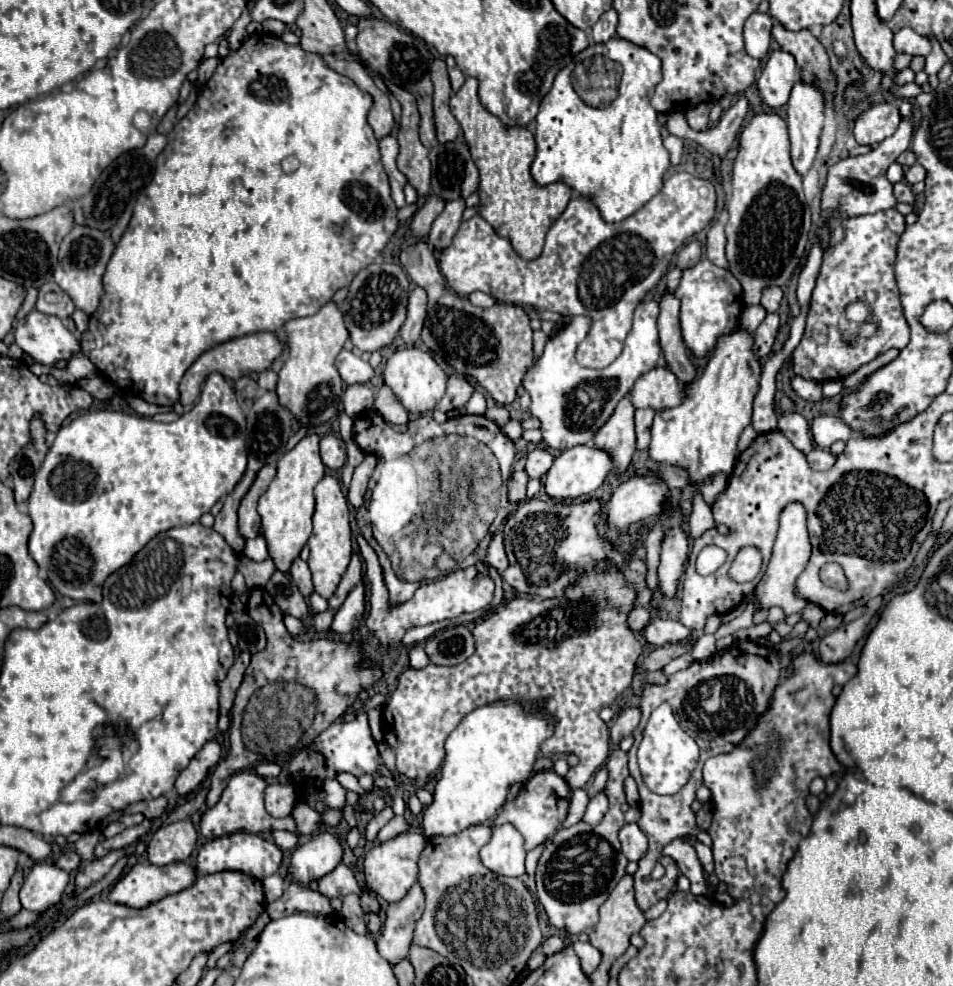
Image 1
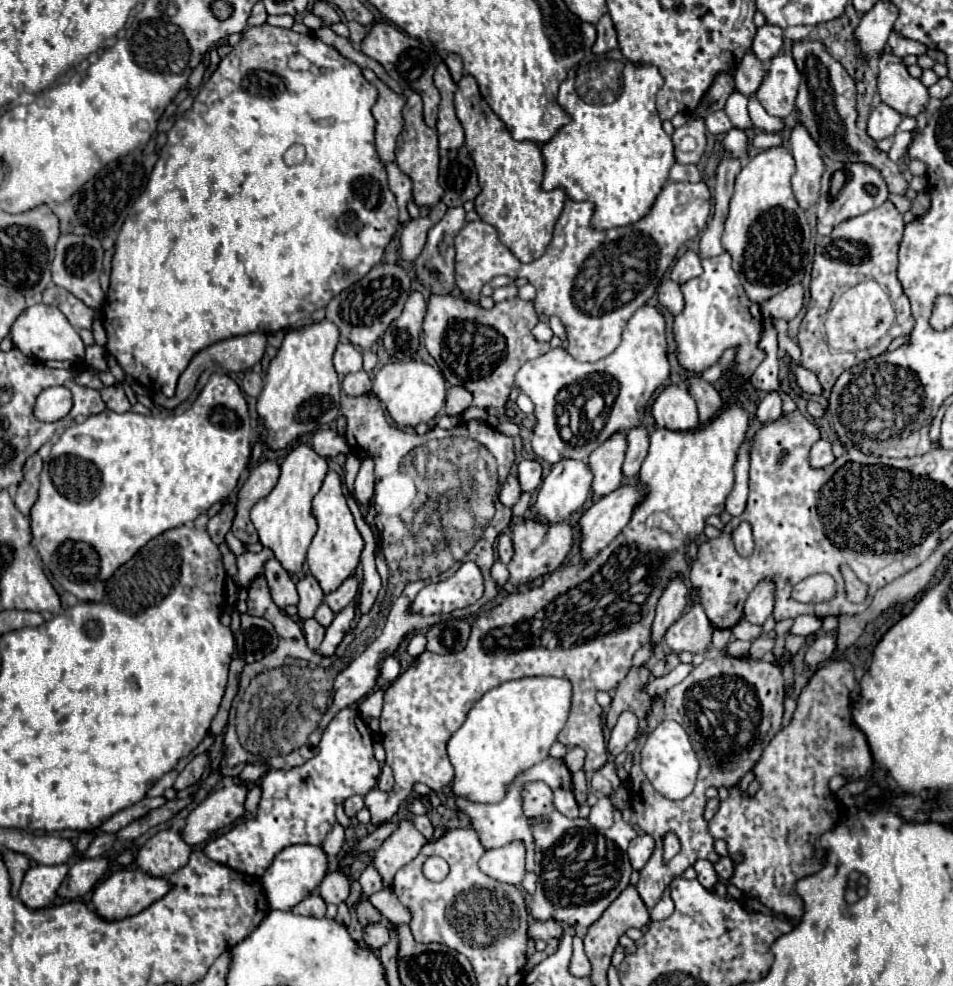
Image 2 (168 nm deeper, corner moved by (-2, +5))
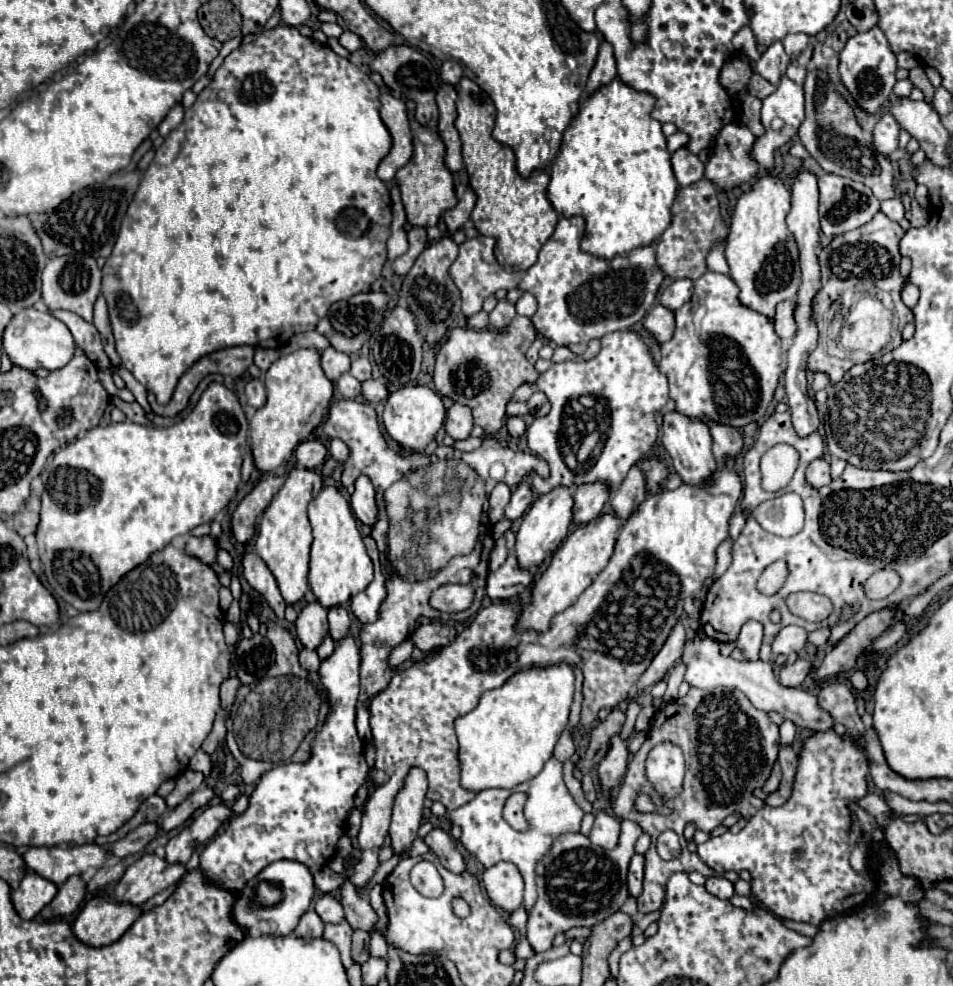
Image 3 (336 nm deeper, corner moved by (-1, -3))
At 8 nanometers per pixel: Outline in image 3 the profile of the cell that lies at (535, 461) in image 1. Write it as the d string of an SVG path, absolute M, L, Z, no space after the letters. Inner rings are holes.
M521 482L515 488L515 492L511 496L511 502L505 508L505 518L509 518L509 520L521 518L527 512L527 508L531 506L531 502L533 502L533 490L527 482Z

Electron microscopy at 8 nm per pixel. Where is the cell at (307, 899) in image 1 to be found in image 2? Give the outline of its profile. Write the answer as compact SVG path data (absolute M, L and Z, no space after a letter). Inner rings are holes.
M310 894L310 896L304 898L292 912L294 912L294 914L302 914L302 916L324 918L324 914L326 914L326 902L324 902L320 896Z

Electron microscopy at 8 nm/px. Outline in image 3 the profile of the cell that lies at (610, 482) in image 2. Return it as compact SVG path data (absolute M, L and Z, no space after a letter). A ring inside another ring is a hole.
M591 482L575 488L575 506L573 506L573 520L575 524L585 524L601 514L605 502L611 496L611 488L605 482Z

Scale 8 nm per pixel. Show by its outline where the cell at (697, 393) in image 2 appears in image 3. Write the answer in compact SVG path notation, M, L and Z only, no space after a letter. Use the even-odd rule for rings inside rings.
M703 420L709 426L711 438L713 438L713 454L717 458L717 462L721 462L723 456L735 456L737 452L741 452L743 448L743 440L741 434L733 428L733 426L725 426L725 424L717 424L713 420Z

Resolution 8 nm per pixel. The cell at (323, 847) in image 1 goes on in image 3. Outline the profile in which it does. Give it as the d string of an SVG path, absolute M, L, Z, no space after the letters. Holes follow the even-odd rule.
M277 860L273 864L269 864L265 870L261 870L261 874L257 874L257 878L253 878L251 882L247 882L247 886L241 890L235 908L233 908L233 918L237 920L237 924L245 926L247 936L257 936L257 934L291 934L301 918L301 914L305 914L305 910L309 908L311 900L315 896L315 882L313 882L313 874L309 870L309 866L297 862L297 860ZM259 882L271 882L277 888L281 888L283 896L277 904L273 906L261 906L255 902L257 896L257 884Z

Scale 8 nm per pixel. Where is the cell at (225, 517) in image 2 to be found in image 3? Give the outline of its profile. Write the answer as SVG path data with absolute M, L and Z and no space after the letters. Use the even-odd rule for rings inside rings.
M191 536L185 544L185 550L189 550L189 554L201 558L205 564L217 562L217 540L213 536L203 536L203 538Z

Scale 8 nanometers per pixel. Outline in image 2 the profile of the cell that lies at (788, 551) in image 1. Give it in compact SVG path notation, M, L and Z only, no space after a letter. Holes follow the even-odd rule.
M764 580L760 582L744 604L744 620L756 626L764 626L766 618L772 614L774 608L774 584Z

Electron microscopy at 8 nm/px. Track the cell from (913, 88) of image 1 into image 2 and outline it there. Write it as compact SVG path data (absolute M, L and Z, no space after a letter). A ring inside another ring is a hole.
M886 50L880 56L878 64L880 64L878 94L882 102L898 110L898 114L902 116L916 118L920 112L924 112L930 102L928 88L906 72L902 60L894 56L890 50Z

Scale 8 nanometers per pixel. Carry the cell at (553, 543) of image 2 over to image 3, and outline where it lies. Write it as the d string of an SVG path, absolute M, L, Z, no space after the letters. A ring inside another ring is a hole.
M511 552L505 564L497 572L489 572L487 578L487 596L491 600L509 600L519 592L529 588L535 580L535 572L531 568L521 568L517 556Z

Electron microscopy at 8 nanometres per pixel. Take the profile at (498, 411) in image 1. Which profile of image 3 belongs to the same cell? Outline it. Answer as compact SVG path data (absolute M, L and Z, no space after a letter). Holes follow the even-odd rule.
M511 416L511 418L507 418L505 426L507 426L507 430L509 430L509 434L511 434L513 438L519 438L519 436L525 434L525 426L527 426L527 424L525 424L525 420L519 418L519 416Z

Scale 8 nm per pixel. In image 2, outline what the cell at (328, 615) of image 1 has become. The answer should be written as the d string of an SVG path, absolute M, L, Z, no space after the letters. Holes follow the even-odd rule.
M312 618L312 620L306 620L304 622L304 636L306 636L306 642L310 646L310 650L318 650L322 638L324 638L324 628Z

